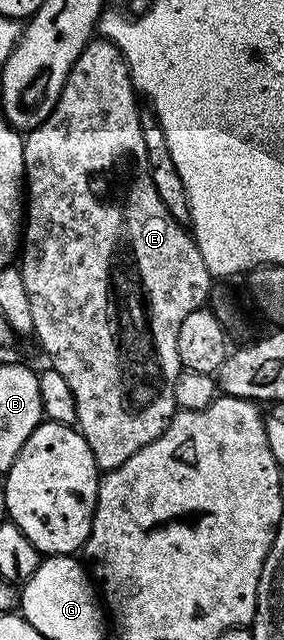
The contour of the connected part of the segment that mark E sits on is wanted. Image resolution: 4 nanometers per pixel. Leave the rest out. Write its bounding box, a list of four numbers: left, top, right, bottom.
[20,37,212,473]

